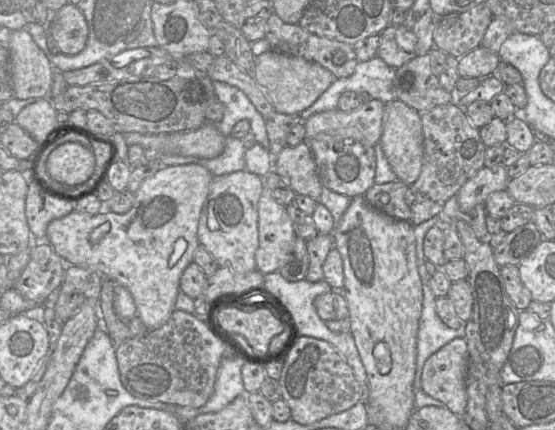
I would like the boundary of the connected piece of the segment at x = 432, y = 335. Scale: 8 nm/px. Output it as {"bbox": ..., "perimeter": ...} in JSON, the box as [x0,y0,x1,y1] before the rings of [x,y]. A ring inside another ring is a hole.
{"bbox":[414,264,465,391],"perimeter":[[[424,264],[418,266],[423,290],[423,305],[417,335],[416,372],[414,391],[421,389],[421,375],[425,361],[441,347],[457,337],[465,337],[464,325],[452,329],[445,325],[436,313],[436,297],[430,288],[431,275]]]}

